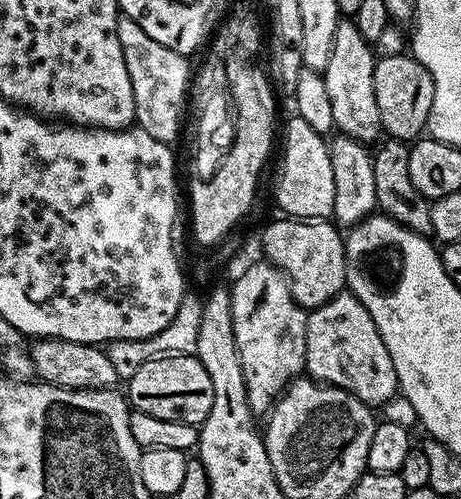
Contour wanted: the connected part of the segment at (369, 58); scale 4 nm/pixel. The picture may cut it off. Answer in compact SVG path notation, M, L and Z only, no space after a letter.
M340 20L335 33L333 52L329 52L329 64L321 71L325 88L329 88L329 100L333 104L335 130L340 135L364 144L378 143L384 133L373 86L377 54L371 50L374 50L372 43L365 41L354 21Z

